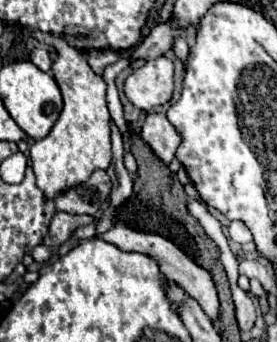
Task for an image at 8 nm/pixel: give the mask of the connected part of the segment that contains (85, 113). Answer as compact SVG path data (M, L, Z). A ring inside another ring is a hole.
M24 29L23 33L58 51L58 59L52 65L52 75L62 91L64 109L52 131L30 147L30 161L36 173L36 185L42 189L46 199L56 199L56 195L88 181L92 171L108 169L110 165L112 145L110 113L106 107L106 83L90 69L86 55L82 51L72 49L61 38L29 29Z

